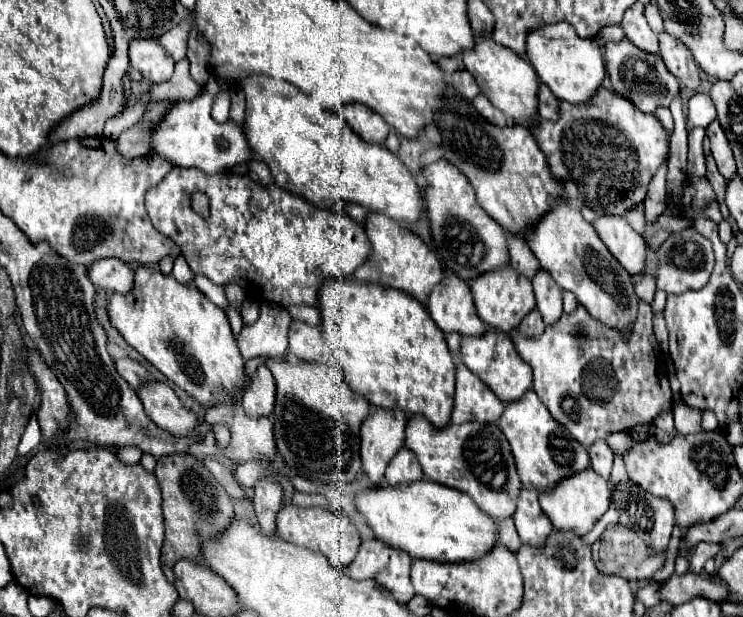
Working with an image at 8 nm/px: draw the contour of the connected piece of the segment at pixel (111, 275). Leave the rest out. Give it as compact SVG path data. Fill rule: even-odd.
M97 259L93 265L87 267L87 277L97 289L105 289L107 293L127 293L133 287L133 269L131 265L119 261L119 259Z

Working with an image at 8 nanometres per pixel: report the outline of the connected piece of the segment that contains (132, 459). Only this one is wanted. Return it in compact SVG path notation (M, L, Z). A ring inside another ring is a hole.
M123 447L123 449L115 451L115 455L117 455L119 461L127 461L129 465L137 465L139 459L141 459L141 451L135 449L135 447Z

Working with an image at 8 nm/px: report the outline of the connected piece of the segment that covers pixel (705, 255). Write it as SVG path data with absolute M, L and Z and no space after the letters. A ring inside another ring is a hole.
M689 227L679 233L671 233L659 249L651 249L651 245L647 245L645 269L639 275L631 275L631 283L637 285L649 273L655 273L655 287L657 289L667 291L667 293L683 293L687 289L703 287L713 271L713 265L715 265L715 257L713 257L711 241L705 239L703 235L699 235L699 231L695 231L693 227Z

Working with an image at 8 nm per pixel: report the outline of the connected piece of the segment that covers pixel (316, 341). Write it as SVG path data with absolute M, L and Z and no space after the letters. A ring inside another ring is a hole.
M291 321L289 351L303 361L317 361L323 353L323 337L319 327L305 321Z

